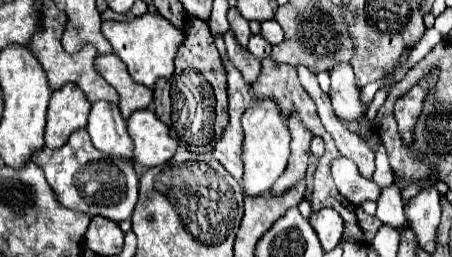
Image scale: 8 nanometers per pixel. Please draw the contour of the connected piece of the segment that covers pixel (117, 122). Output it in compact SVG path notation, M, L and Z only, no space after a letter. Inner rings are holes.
M108 101L92 103L88 125L86 125L96 149L110 155L122 155L132 159L130 137L126 135L126 121L120 109Z

